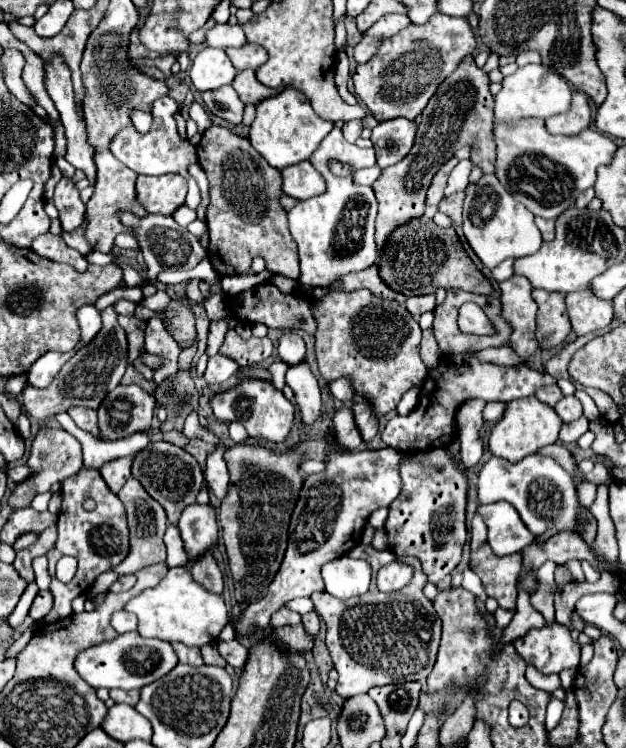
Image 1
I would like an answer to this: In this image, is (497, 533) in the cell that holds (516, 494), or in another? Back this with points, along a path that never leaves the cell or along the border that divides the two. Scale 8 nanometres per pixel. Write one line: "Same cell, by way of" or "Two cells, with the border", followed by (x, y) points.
Two cells, with the border (480, 504), (497, 503), (498, 501), (511, 503), (516, 508), (524, 525), (528, 527), (536, 538)

